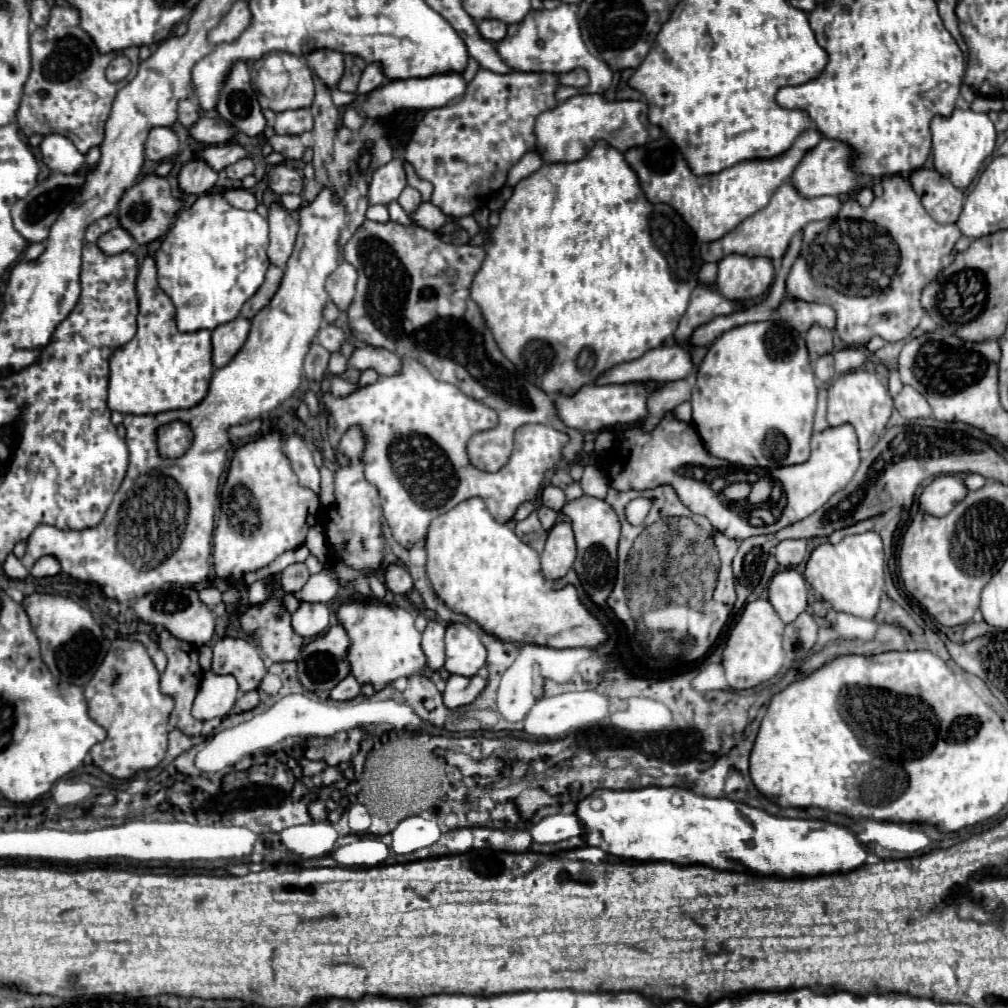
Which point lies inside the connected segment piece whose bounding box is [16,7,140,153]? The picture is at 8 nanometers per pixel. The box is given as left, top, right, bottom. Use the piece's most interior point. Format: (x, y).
(67, 92)

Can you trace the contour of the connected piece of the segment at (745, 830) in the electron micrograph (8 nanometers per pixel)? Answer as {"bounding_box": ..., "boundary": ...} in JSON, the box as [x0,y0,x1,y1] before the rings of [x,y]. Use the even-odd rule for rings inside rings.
{"bounding_box":[576,787,868,877],"boundary":[[[642,787],[642,789],[622,789],[622,791],[610,791],[610,789],[596,789],[592,795],[584,797],[582,801],[578,801],[576,805],[576,817],[580,819],[582,823],[582,839],[586,841],[586,845],[590,847],[600,847],[604,849],[606,853],[610,855],[616,855],[616,857],[622,857],[622,859],[636,859],[636,861],[668,861],[668,863],[676,863],[676,865],[708,865],[708,867],[714,867],[714,869],[732,869],[732,871],[752,871],[756,875],[778,875],[778,877],[814,877],[814,875],[828,875],[828,873],[846,873],[846,871],[852,871],[860,865],[864,865],[866,857],[868,857],[868,851],[866,847],[856,839],[856,835],[846,829],[846,827],[840,827],[840,825],[834,825],[834,823],[828,823],[828,821],[808,821],[808,819],[784,819],[784,817],[776,817],[776,815],[770,815],[766,813],[764,809],[756,809],[756,807],[750,807],[746,803],[736,803],[736,801],[730,801],[730,799],[712,799],[712,797],[702,797],[702,795],[694,795],[694,791],[690,789],[684,789],[684,787]],[[678,795],[680,797],[680,805],[674,805],[672,803],[672,797]],[[596,801],[602,801],[602,807],[596,809]]]}

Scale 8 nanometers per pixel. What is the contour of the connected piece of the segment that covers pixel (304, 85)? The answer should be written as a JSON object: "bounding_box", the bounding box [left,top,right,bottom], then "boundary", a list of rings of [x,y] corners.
{"bounding_box":[260,53,314,111],"boundary":[[[280,53],[280,57],[284,59],[284,65],[290,73],[290,85],[284,93],[284,97],[280,99],[270,99],[270,97],[260,97],[260,105],[264,109],[272,109],[272,111],[288,111],[288,109],[308,109],[314,101],[314,81],[312,81],[312,73],[306,67],[302,57],[296,55],[286,55]]]}

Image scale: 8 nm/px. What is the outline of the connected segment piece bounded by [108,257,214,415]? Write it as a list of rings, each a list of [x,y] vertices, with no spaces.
[[[146,257],[136,277],[138,295],[138,331],[132,341],[116,349],[110,357],[108,407],[120,413],[148,415],[198,405],[212,377],[212,343],[210,331],[180,333],[174,321],[174,305],[158,287],[154,257]]]

